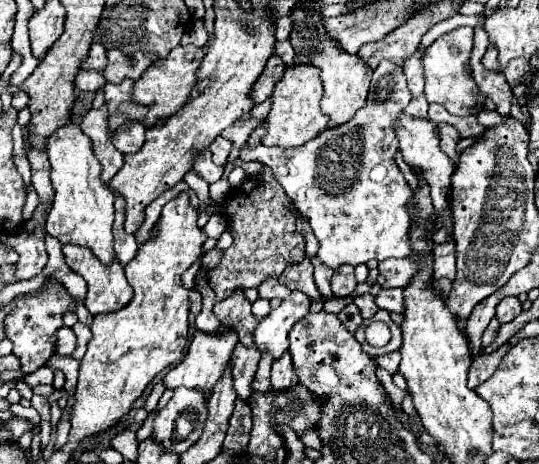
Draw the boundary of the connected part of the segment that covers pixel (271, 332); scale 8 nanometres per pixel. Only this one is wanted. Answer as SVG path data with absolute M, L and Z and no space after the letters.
M299 289L291 291L291 295L283 299L283 303L257 325L253 333L257 347L261 351L269 351L273 359L281 357L281 353L289 349L289 329L309 313L309 307L311 299L305 293L301 293Z

